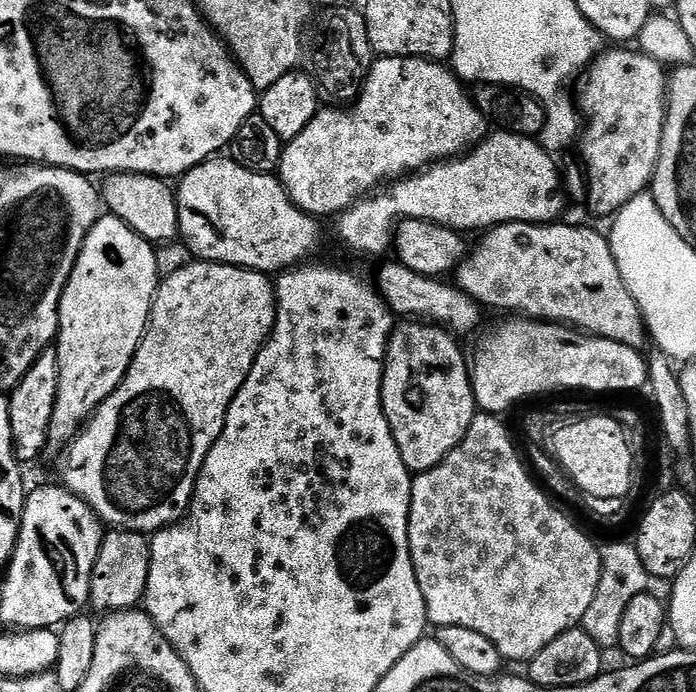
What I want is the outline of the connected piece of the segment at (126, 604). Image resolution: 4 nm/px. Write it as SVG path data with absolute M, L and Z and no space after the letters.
M108 530L100 543L98 558L90 578L90 604L100 614L127 612L135 609L143 601L144 591L150 578L150 558L152 545L143 532Z

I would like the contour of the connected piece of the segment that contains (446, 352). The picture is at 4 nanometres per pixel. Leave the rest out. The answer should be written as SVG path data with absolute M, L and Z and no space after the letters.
M415 318L405 319L393 327L388 339L388 352L384 355L384 381L382 382L382 406L392 427L394 442L406 462L409 472L425 472L442 462L450 450L454 450L466 438L472 420L478 415L469 361L449 329Z

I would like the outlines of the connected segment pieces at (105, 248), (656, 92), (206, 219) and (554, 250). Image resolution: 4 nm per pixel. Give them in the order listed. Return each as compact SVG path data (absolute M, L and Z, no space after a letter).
M111 214L101 215L96 225L86 234L86 242L76 259L74 270L64 287L60 299L60 329L56 331L54 351L58 358L58 398L54 402L54 414L50 418L47 451L63 453L80 429L92 419L92 413L102 401L110 398L124 381L132 365L140 339L148 328L152 316L152 299L162 279L162 271L156 265L157 249L143 240L126 222Z
M612 46L609 52L601 51L574 84L574 100L586 121L578 140L579 159L588 174L586 207L605 218L615 216L626 202L649 191L664 133L668 99L665 65L645 52L628 48Z
M213 158L194 166L179 177L175 185L179 239L193 252L193 257L214 264L233 264L236 268L250 268L253 272L279 274L287 272L316 252L320 244L320 228L317 217L303 212L286 194L284 185L275 175L267 172L251 172L231 158Z
M498 224L483 233L484 241L469 251L455 269L454 283L477 304L488 308L501 308L504 314L523 314L537 321L569 325L591 336L601 336L624 343L637 350L646 344L644 315L634 302L630 290L618 274L609 237L592 228L579 228L576 224Z

